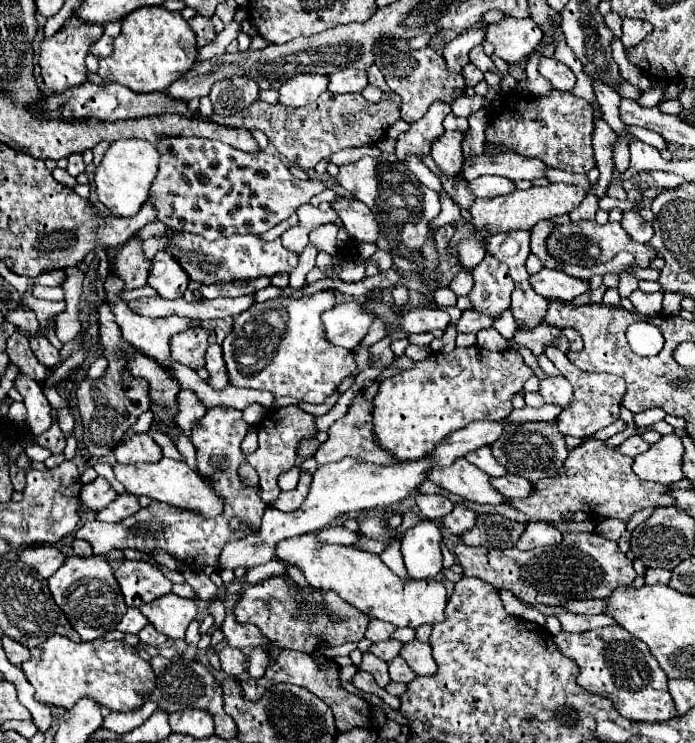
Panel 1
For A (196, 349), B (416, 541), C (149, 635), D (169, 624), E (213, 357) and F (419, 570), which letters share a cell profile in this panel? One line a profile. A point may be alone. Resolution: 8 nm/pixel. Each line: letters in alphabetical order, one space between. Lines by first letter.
A
B F
C
D
E

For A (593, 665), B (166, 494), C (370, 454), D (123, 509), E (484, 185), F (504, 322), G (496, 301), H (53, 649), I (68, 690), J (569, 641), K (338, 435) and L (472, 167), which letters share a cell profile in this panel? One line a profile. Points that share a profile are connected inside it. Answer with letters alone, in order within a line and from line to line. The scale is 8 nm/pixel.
A J
B
C K
D
E
F
G
H I
L

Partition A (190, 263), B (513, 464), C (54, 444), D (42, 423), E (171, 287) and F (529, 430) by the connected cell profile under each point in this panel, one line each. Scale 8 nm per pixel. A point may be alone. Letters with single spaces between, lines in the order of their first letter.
A
B F
C
D
E

